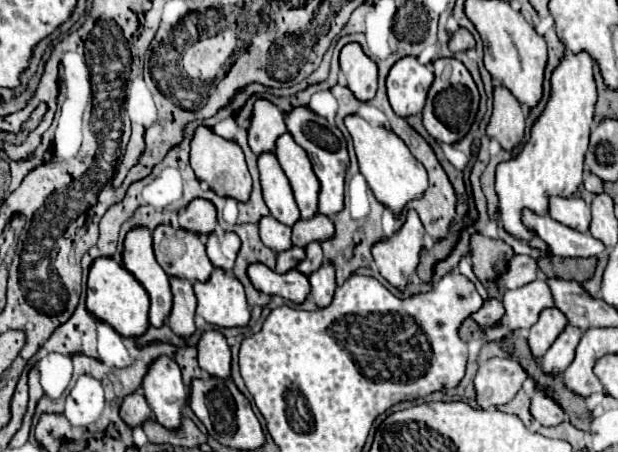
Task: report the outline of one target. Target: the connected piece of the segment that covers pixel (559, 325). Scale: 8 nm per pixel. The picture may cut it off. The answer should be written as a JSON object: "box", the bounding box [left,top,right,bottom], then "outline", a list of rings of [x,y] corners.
{"box":[515,308,567,364],"outline":[[[547,308],[541,312],[539,322],[530,329],[515,330],[515,336],[524,337],[529,342],[531,356],[540,364],[543,354],[549,350],[549,346],[555,342],[555,338],[565,330],[567,318],[563,318],[563,312],[557,308]]]}

